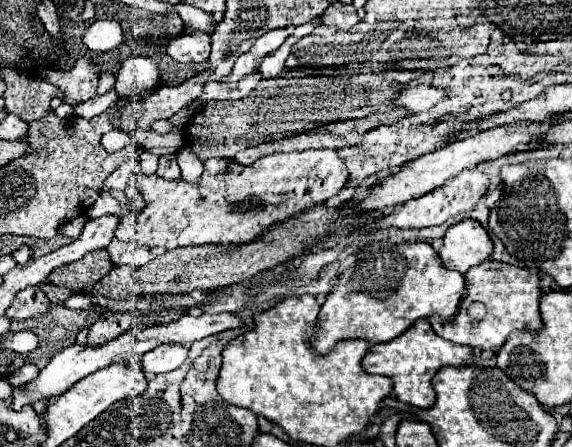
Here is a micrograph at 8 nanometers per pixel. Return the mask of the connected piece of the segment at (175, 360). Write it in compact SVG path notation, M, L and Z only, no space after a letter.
M167 344L167 346L159 346L159 348L147 352L147 354L139 360L139 364L133 364L133 366L139 366L145 374L165 374L165 372L171 372L171 370L175 370L177 366L181 366L181 364L185 362L185 358L187 358L187 348L185 348L185 346Z

